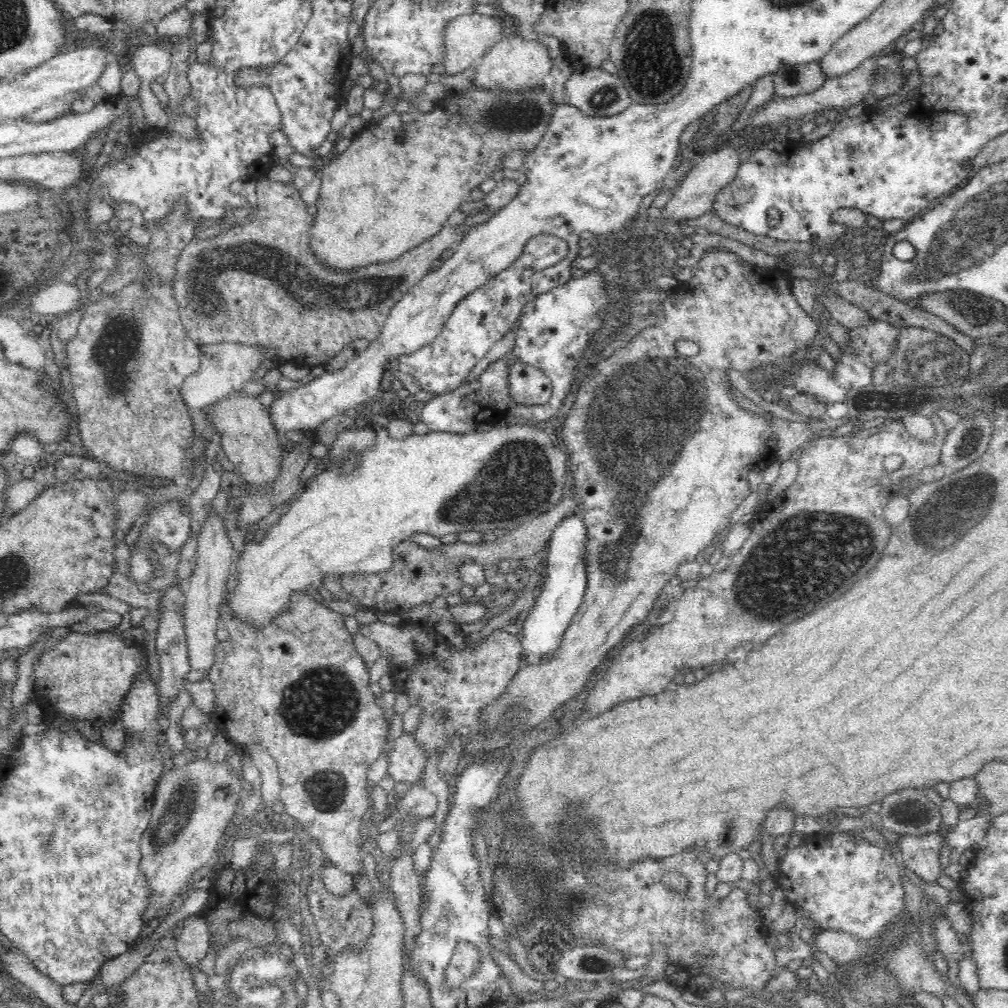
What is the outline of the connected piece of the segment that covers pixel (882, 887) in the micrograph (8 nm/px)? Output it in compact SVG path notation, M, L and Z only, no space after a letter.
M836 833L824 842L808 838L808 844L788 848L773 874L776 886L786 893L786 901L807 913L807 917L820 924L821 930L834 929L846 932L859 940L871 941L882 936L882 930L898 918L905 908L905 892L900 880L898 862L891 851L874 846L860 835Z

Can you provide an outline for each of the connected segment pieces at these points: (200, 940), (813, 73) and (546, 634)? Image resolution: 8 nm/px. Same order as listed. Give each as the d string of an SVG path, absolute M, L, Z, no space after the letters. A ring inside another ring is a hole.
M197 914L185 918L183 923L182 933L176 940L178 957L183 958L190 967L194 987L204 991L204 996L207 996L211 988L204 986L206 974L200 970L200 961L206 957L210 947L208 921Z
M818 61L785 66L773 74L775 94L781 97L805 95L820 88L827 78Z
M574 515L565 516L554 529L547 556L547 571L541 586L536 592L535 604L529 610L522 626L520 658L522 666L542 664L548 660L554 650L560 648L562 636L570 626L572 618L582 604L587 587L587 570L585 570L587 528L584 521Z

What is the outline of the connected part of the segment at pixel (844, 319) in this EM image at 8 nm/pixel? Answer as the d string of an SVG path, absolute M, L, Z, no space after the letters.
M820 296L815 300L821 302L824 308L827 308L829 314L836 322L839 322L847 329L849 328L849 330L860 328L860 326L868 326L874 319L864 308L860 308L856 303L847 301L842 297L828 298Z

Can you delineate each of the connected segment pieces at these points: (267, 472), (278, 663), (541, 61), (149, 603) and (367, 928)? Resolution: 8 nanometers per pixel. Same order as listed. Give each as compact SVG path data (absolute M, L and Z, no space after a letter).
M232 392L229 397L210 407L205 407L204 411L216 429L216 433L220 433L221 448L234 463L235 471L243 484L259 484L264 491L267 491L273 480L280 474L287 451L285 443L280 440L272 425L267 408L264 408L254 396Z
M296 593L291 596L289 611L280 613L268 626L263 629L256 629L252 625L242 621L240 617L234 615L234 611L230 609L228 601L223 600L219 606L220 621L229 632L227 641L219 642L214 648L214 664L209 670L209 679L214 684L215 702L214 714L210 715L211 721L216 728L225 734L229 740L235 745L235 750L245 756L250 755L249 747L254 742L263 744L263 747L276 761L277 769L280 775L282 785L280 791L280 800L283 803L284 811L288 813L294 820L297 820L299 828L308 833L312 840L317 843L323 852L327 854L328 860L334 863L336 867L348 872L353 878L361 878L366 875L362 862L363 856L360 849L360 824L364 814L368 812L368 770L370 766L380 758L385 741L389 735L389 725L384 718L384 711L376 705L376 693L370 689L369 673L366 669L364 659L358 653L356 645L352 641L352 635L344 625L344 615L338 614L336 611L331 611L326 607L324 601L318 602L312 596L306 593Z
M518 25L509 28L496 44L481 58L475 67L473 84L480 89L506 89L506 91L530 91L544 88L544 76L551 72L553 61L546 45L540 41L526 39Z
M114 563L112 567L112 578L108 586L104 590L114 598L120 598L127 602L131 608L147 608L151 615L157 612L159 607L159 600L163 595L161 591L152 591L150 594L145 594L140 591L138 587L117 570L117 565Z
M313 876L308 882L307 901L310 913L315 920L316 928L322 942L328 944L332 951L339 953L351 948L362 948L364 940L373 929L373 914L366 900L358 894L355 888L344 896L333 896L326 889L326 884L320 876Z

